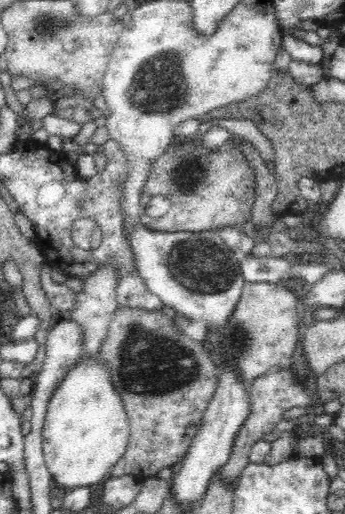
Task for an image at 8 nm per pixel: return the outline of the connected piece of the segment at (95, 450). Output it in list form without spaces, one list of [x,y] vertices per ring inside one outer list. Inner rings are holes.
[[[100,351],[94,357],[77,361],[56,386],[47,405],[42,428],[42,449],[48,474],[67,488],[89,488],[102,482],[105,474],[123,456],[130,428],[123,399],[111,382],[108,368],[99,364]]]

